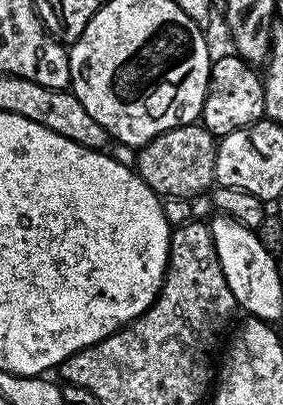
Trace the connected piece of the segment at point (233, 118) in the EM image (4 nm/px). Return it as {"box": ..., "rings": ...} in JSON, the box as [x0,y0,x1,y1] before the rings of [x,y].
{"box":[200,54,266,138],"rings":[[[237,54],[222,56],[213,61],[210,66],[210,77],[208,78],[208,90],[204,98],[200,122],[210,131],[215,138],[221,138],[232,134],[232,130],[240,130],[252,122],[263,119],[266,116],[266,86],[259,69],[243,60]]]}

